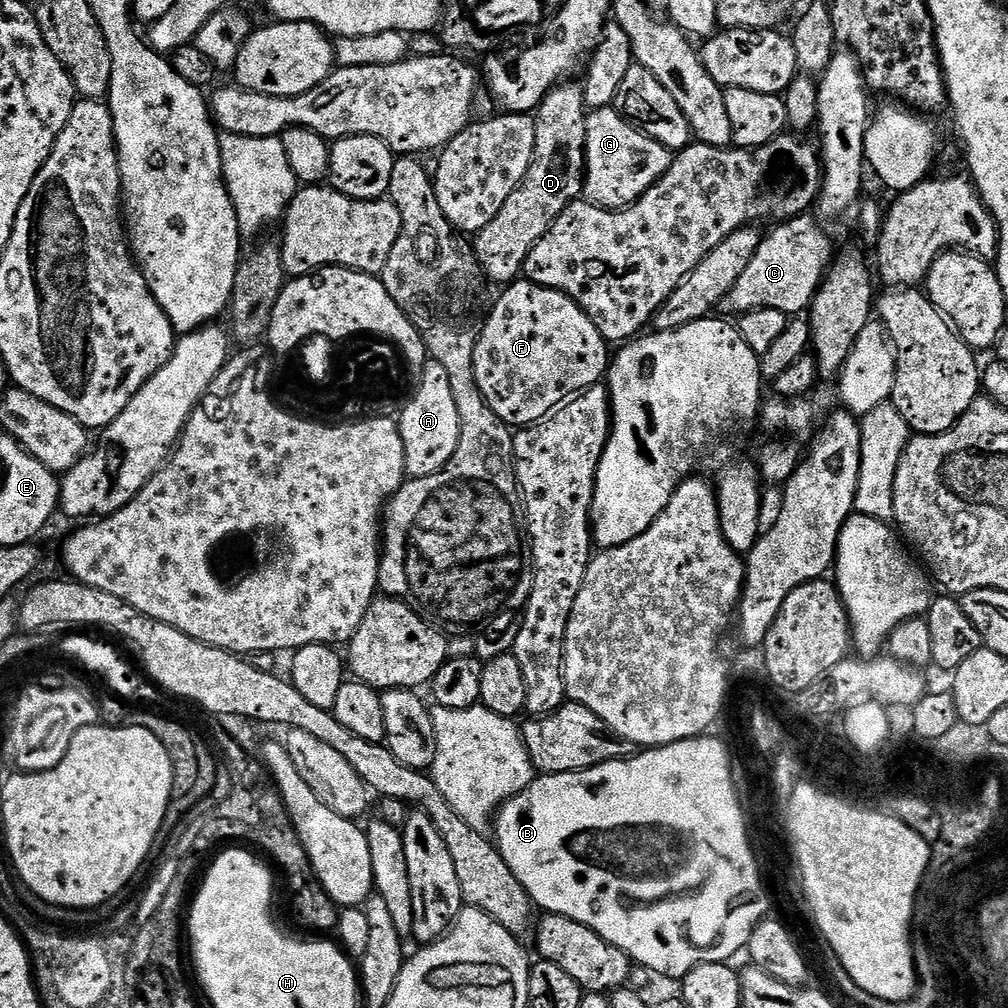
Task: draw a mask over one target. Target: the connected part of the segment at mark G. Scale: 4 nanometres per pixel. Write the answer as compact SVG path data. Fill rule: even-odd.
M615 107L594 108L584 122L584 190L588 203L599 208L626 208L668 172L674 156L658 141L629 124Z

